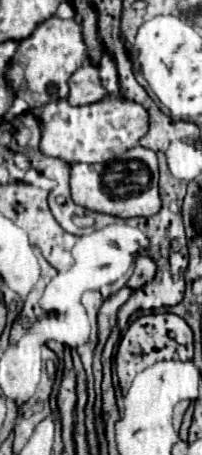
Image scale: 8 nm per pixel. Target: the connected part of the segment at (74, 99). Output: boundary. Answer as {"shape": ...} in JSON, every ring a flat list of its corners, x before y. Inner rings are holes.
{"shape":[[88,59,86,65,82,65,74,77,70,77,68,101,72,105,90,105,102,97,106,97,106,89,98,77,98,67]]}

